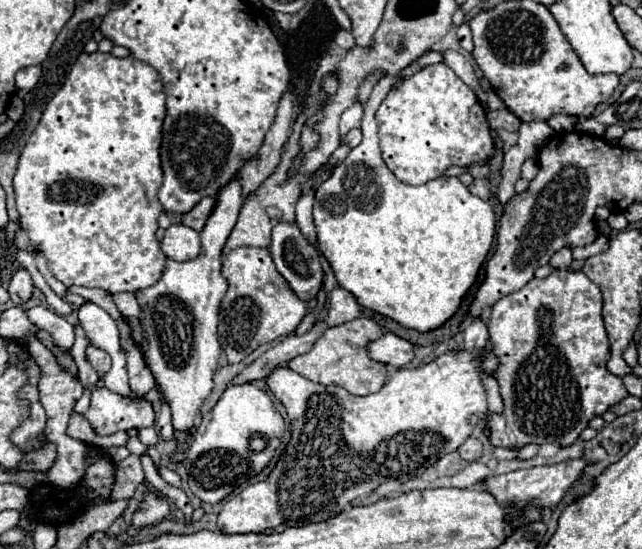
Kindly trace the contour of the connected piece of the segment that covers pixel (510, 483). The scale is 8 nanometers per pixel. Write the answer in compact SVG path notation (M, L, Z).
M578 458L578 460L566 460L554 466L534 466L528 470L516 470L510 474L502 474L502 476L492 476L486 482L488 492L494 494L494 498L498 500L498 504L528 504L528 502L536 502L542 508L556 508L558 502L564 498L564 494L572 488L572 484L584 474L584 468L590 462L586 462L586 458Z

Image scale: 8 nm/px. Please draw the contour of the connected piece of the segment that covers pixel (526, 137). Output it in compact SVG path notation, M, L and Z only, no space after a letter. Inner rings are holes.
M522 122L518 130L520 138L516 146L512 146L506 156L504 156L504 166L502 166L502 182L498 186L498 200L500 204L506 204L516 192L514 184L520 178L520 166L528 158L536 158L538 150L552 138L554 130L546 122Z

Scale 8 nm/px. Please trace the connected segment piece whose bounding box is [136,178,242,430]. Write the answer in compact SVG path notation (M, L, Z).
M238 178L226 184L218 196L216 206L202 230L202 252L198 258L188 262L166 260L166 270L162 278L144 290L136 292L142 316L142 352L148 368L152 370L160 394L172 408L172 424L176 430L194 430L194 420L200 416L202 402L212 392L212 374L218 364L220 344L216 336L220 300L226 294L226 280L220 274L222 250L234 222L238 220L238 210L242 208L242 190Z

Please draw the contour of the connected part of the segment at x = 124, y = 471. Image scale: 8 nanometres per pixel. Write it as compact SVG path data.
M130 454L122 462L116 462L116 484L108 498L110 502L120 500L120 498L130 500L134 496L140 480L142 480L142 476L138 476L138 462L140 462L140 458L134 454Z

